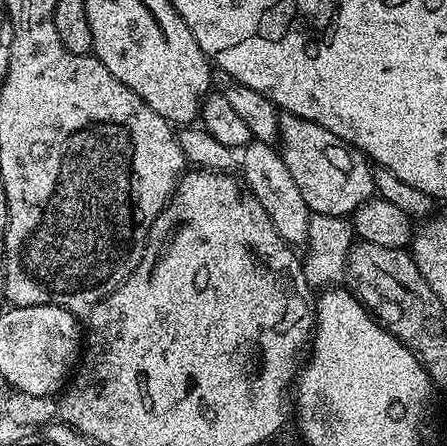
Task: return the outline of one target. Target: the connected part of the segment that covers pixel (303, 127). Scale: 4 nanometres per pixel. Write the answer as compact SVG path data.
M283 113L279 117L278 142L283 143L281 154L285 165L312 213L337 218L351 217L360 205L376 194L371 176L372 164L363 157L355 160L352 148L329 133L329 129Z

